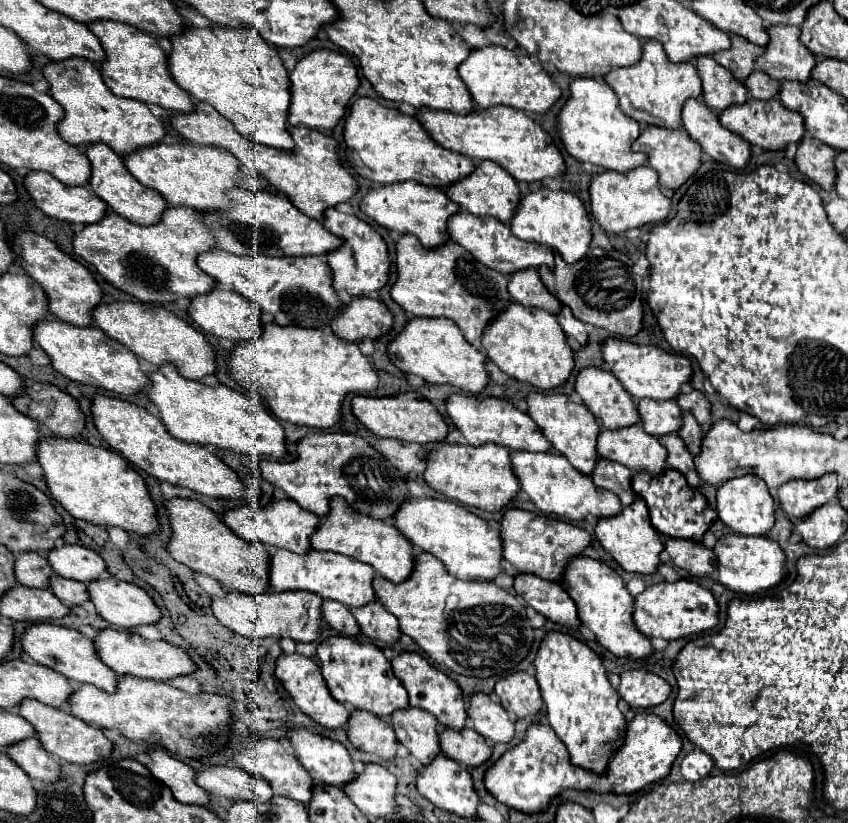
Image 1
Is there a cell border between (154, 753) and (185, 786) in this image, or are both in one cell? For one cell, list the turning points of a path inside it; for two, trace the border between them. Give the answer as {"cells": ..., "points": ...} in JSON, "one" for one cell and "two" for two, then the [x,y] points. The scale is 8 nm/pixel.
{"cells":"one","points":[[177,782]]}

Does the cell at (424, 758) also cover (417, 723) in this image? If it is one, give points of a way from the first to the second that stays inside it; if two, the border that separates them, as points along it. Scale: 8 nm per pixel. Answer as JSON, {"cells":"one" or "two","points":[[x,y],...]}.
{"cells":"one","points":[[431,732]]}

